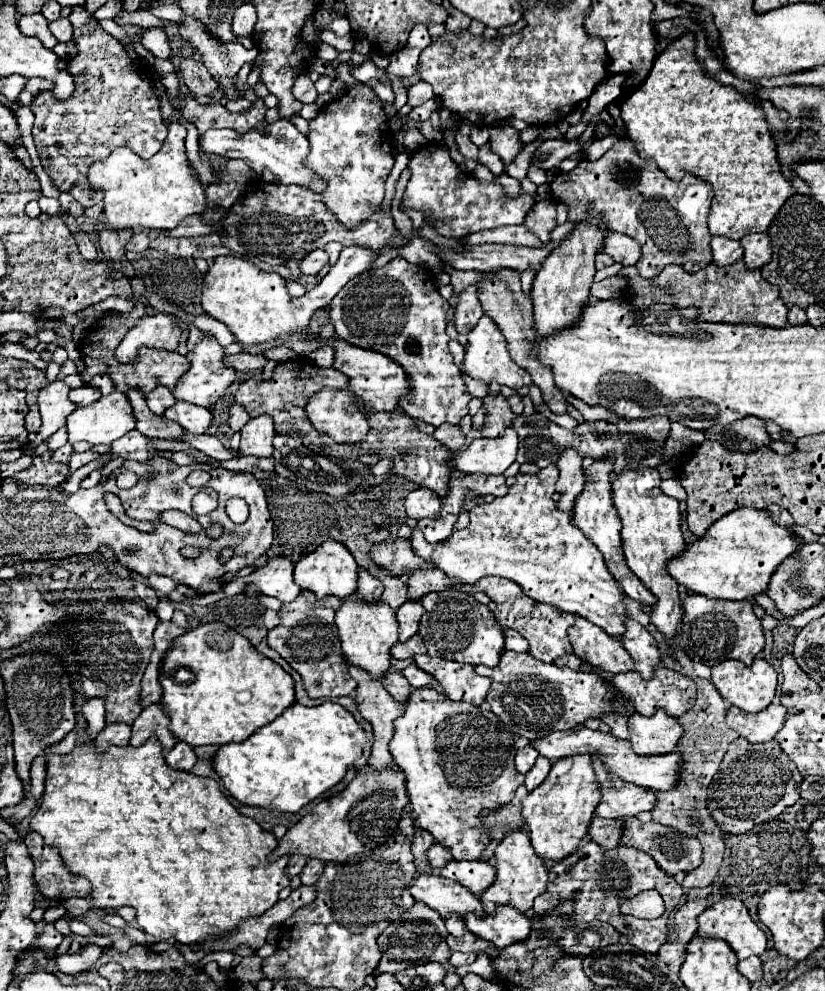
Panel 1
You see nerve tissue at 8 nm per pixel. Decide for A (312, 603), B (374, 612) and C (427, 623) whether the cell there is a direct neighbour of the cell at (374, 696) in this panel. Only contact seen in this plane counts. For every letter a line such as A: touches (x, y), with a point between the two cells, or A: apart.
A: touches (353, 679)
B: touches (364, 672)
C: apart

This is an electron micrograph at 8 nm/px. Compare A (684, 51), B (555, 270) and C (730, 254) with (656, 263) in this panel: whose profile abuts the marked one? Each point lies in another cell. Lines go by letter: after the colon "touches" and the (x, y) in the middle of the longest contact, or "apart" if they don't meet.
A: touches (679, 180)
B: touches (595, 222)
C: touches (710, 248)

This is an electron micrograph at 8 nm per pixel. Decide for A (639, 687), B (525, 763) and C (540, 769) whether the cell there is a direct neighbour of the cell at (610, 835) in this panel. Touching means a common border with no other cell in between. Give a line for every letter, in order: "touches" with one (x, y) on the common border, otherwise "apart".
A: apart
B: apart
C: apart

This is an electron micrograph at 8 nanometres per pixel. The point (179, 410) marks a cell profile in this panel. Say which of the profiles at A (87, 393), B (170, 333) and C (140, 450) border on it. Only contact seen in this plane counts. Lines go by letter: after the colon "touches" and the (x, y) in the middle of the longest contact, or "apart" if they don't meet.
A: apart
B: apart
C: apart

